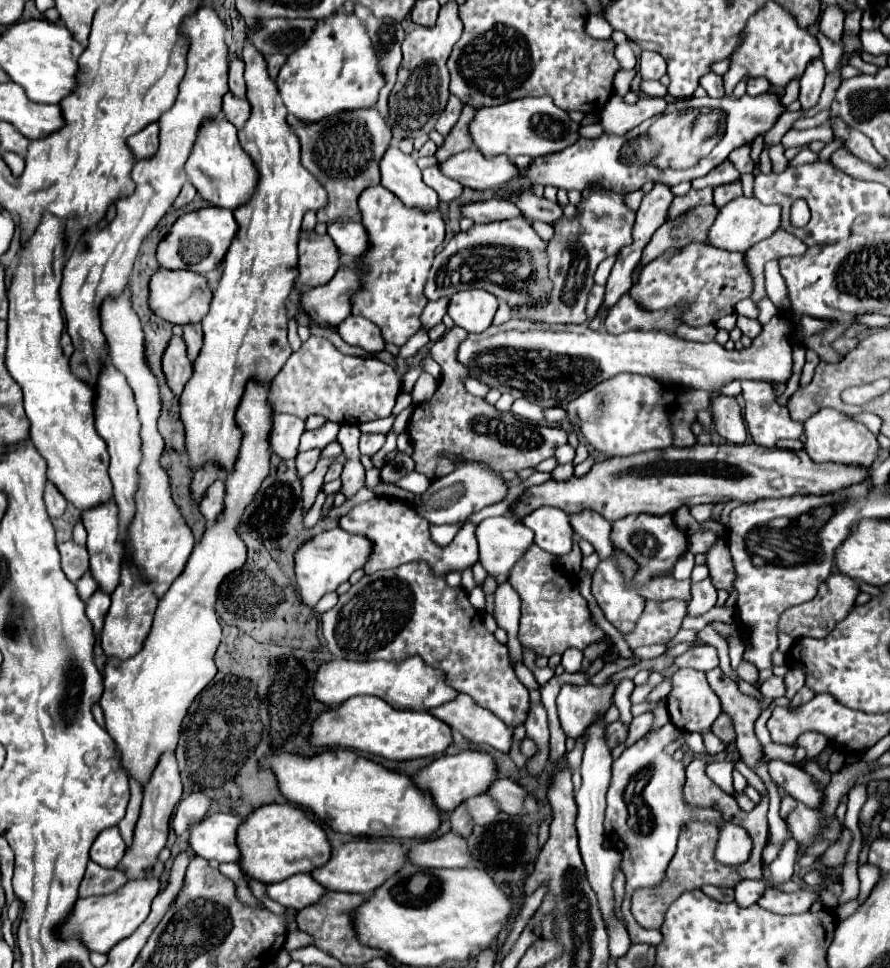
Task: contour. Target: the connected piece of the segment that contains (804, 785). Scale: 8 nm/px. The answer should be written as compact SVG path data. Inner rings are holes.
M770 760L768 762L768 772L770 772L772 780L780 788L786 790L786 794L796 798L798 802L804 802L810 808L818 808L822 788L816 786L804 770L792 766L788 762L782 762L782 760Z

